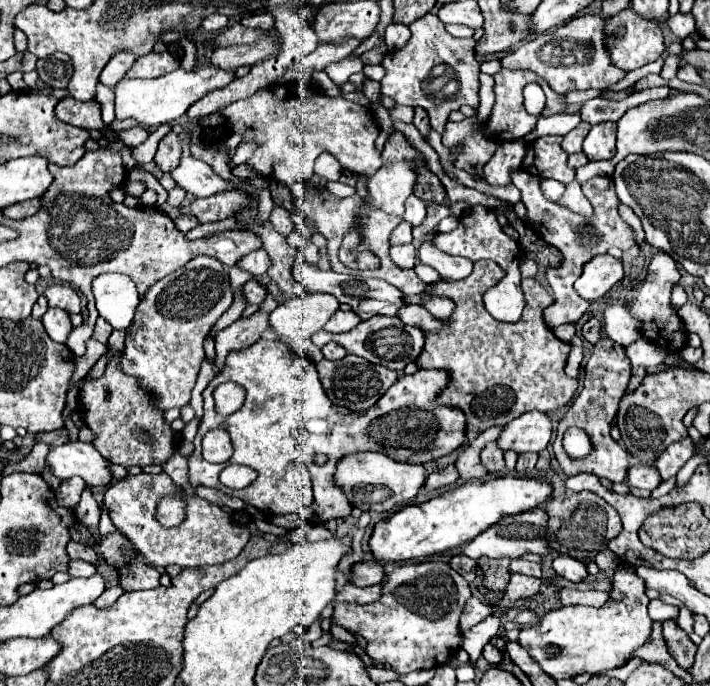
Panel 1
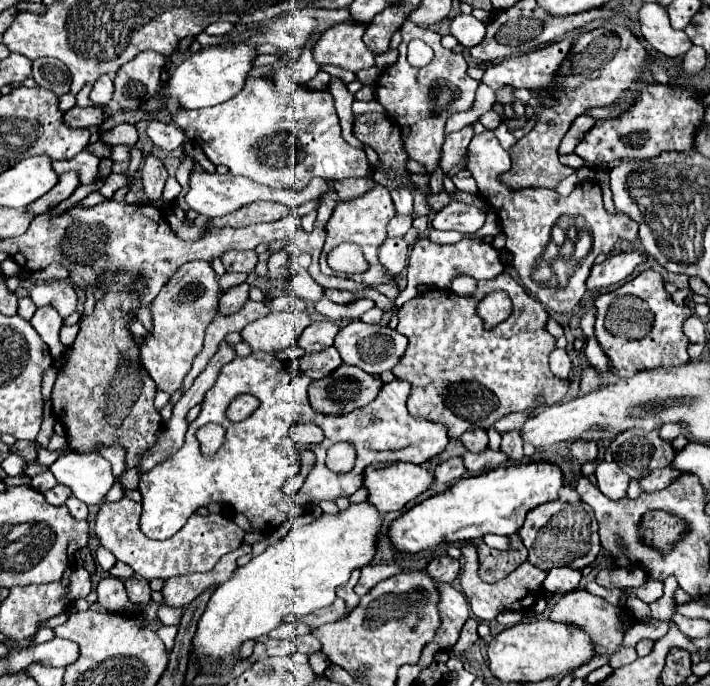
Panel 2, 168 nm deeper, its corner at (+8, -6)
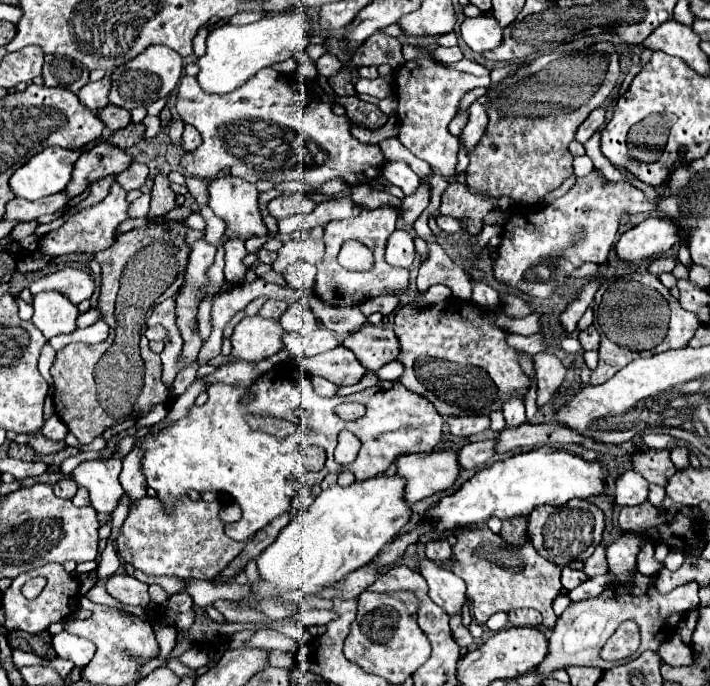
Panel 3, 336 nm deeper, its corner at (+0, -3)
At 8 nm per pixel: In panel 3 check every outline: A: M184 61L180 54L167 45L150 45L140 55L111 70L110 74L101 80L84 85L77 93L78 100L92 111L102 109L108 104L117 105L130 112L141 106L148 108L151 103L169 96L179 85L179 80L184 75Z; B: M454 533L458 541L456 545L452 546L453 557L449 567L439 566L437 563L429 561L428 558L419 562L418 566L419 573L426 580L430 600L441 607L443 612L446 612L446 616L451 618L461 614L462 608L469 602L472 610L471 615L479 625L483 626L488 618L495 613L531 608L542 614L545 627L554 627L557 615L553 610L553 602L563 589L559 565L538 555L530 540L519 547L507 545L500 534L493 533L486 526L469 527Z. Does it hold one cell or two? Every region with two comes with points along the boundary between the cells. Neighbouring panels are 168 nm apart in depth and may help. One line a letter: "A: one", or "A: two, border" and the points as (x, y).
A: two, border (109, 74), (111, 80), (107, 94), (109, 103)
B: two, border (447, 567), (465, 582), (465, 594), (469, 601)

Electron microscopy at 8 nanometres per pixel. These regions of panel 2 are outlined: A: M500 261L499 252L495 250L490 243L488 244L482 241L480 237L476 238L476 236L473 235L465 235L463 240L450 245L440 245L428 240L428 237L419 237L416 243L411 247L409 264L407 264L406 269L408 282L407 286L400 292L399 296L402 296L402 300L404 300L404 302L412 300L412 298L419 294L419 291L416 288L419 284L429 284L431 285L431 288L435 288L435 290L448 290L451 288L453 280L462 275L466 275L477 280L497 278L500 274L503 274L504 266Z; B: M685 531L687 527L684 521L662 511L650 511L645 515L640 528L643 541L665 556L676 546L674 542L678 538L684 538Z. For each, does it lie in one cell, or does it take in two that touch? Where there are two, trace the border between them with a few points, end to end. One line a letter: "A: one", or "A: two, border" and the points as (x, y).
A: one
B: one

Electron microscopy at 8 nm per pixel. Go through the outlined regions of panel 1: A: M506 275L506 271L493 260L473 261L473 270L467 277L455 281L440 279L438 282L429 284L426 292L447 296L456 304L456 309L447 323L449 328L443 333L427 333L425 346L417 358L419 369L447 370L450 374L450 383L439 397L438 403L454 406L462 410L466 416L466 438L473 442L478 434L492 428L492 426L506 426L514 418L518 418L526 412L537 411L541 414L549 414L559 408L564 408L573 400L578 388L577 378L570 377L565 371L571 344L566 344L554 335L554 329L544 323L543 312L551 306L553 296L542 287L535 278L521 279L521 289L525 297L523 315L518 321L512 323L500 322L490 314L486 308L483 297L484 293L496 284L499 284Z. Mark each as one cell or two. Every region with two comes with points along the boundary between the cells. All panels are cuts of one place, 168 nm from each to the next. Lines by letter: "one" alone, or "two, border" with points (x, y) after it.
A: one

